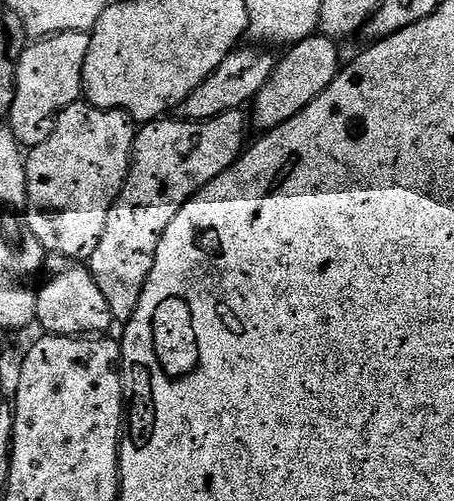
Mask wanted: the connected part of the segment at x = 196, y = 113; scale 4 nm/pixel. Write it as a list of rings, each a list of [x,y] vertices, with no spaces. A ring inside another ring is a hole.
[[[238,47],[229,53],[227,58],[223,58],[221,65],[217,67],[199,86],[195,86],[195,90],[191,90],[188,98],[179,105],[179,112],[184,119],[187,120],[210,120],[219,114],[227,114],[227,110],[235,110],[236,108],[244,109],[246,105],[253,101],[259,94],[259,90],[263,90],[263,86],[267,86],[267,78],[271,78],[273,67],[277,65],[278,57],[272,56],[272,51],[258,50],[256,47],[245,48]]]

